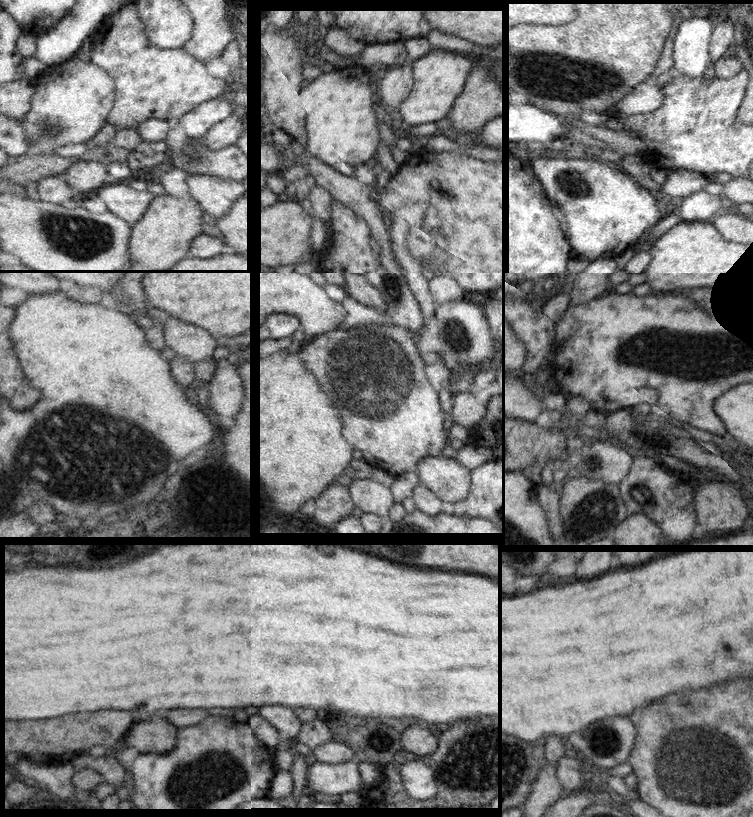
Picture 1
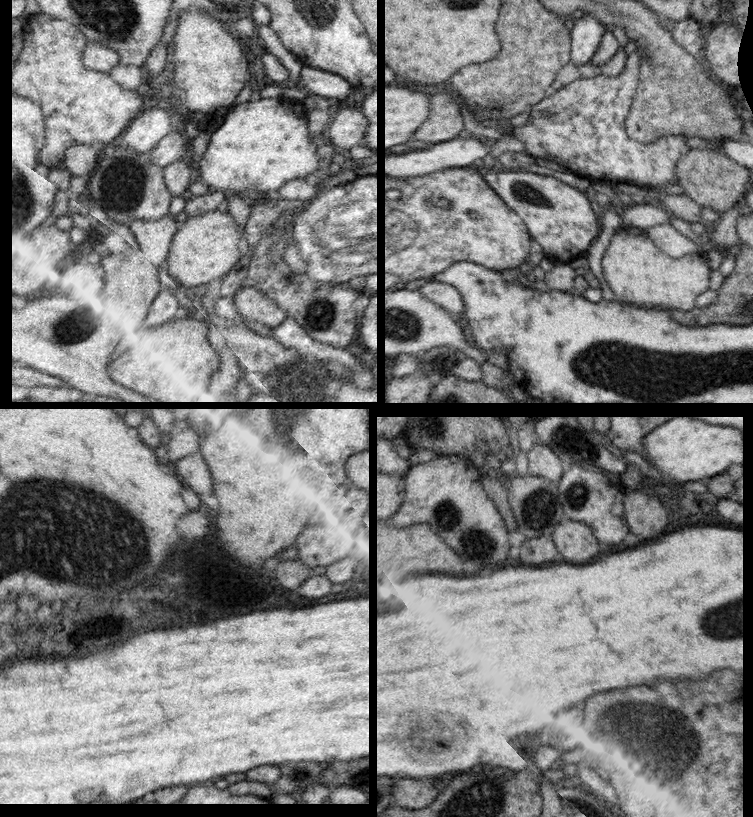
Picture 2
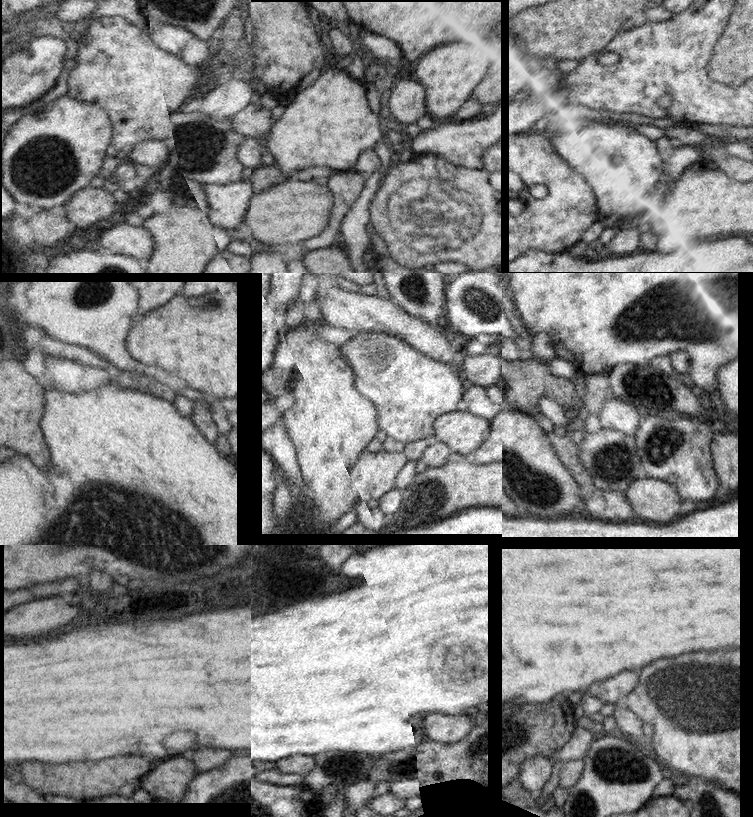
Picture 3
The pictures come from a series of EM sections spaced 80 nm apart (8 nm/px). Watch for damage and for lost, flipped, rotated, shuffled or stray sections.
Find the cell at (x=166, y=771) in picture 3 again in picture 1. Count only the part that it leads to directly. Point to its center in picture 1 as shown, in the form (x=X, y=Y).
(x=158, y=736)

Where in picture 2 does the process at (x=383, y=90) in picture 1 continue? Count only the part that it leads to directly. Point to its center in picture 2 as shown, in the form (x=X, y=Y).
(x=348, y=130)

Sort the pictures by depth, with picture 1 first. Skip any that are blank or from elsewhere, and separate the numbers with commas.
1, 2, 3

